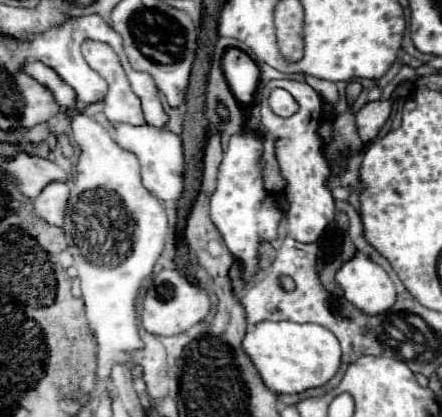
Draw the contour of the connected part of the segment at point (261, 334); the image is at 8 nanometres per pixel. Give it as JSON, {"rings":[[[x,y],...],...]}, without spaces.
{"rings":[[[263,321],[255,327],[249,327],[243,339],[243,351],[251,357],[265,387],[283,395],[323,387],[337,375],[341,367],[341,345],[337,337],[333,337],[329,329],[313,323],[301,325],[293,321]]]}

